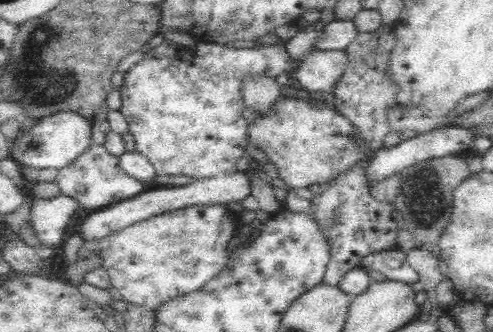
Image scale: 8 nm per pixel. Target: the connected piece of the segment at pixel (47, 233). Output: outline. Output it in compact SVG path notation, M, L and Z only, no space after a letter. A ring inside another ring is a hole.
M63 194L49 199L33 197L29 209L29 223L41 247L53 249L62 245L65 229L77 211L76 203Z

